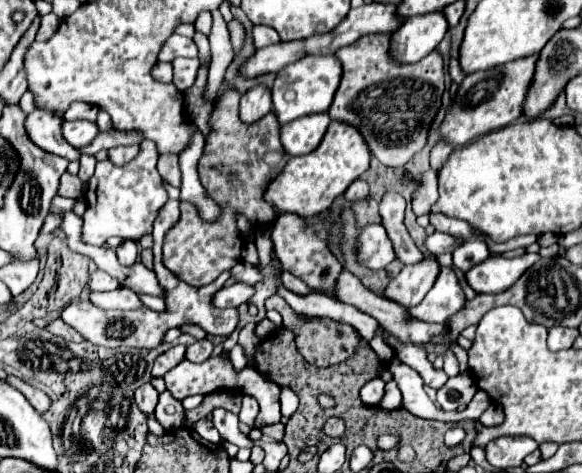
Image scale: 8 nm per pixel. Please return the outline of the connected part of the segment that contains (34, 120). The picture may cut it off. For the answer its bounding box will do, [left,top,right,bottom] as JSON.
[27,111,79,161]

